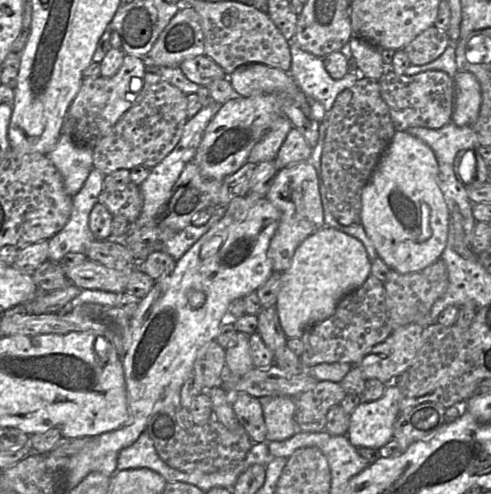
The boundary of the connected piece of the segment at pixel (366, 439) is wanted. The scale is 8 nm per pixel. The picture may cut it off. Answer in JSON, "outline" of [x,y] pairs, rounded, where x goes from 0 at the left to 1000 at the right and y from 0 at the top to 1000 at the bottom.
{"outline":[[[804,775],[788,777],[776,806],[735,814],[713,838],[705,885],[725,907],[774,909],[798,887],[802,858],[815,840],[815,789]]]}

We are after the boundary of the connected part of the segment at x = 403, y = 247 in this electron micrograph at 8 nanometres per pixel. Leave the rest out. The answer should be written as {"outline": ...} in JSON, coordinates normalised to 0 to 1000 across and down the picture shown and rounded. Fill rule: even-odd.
{"outline":[[[807,265],[735,395],[733,451],[770,520],[817,555],[857,549],[898,520],[912,478],[914,431],[892,374],[882,304],[827,265]]]}

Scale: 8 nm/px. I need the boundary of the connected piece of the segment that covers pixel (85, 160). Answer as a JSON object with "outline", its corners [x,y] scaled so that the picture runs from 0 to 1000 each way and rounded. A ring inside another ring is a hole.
{"outline":[[[126,269],[96,316],[124,352],[134,389],[153,397],[189,342],[189,302],[157,291],[141,271]]]}

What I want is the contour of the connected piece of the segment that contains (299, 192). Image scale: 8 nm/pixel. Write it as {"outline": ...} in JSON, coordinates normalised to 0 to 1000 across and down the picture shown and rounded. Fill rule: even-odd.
{"outline":[[[617,326],[568,344],[542,399],[572,431],[568,457],[550,488],[546,520],[554,528],[556,549],[580,551],[591,540],[607,498],[662,457],[648,358],[640,336],[629,326]]]}

